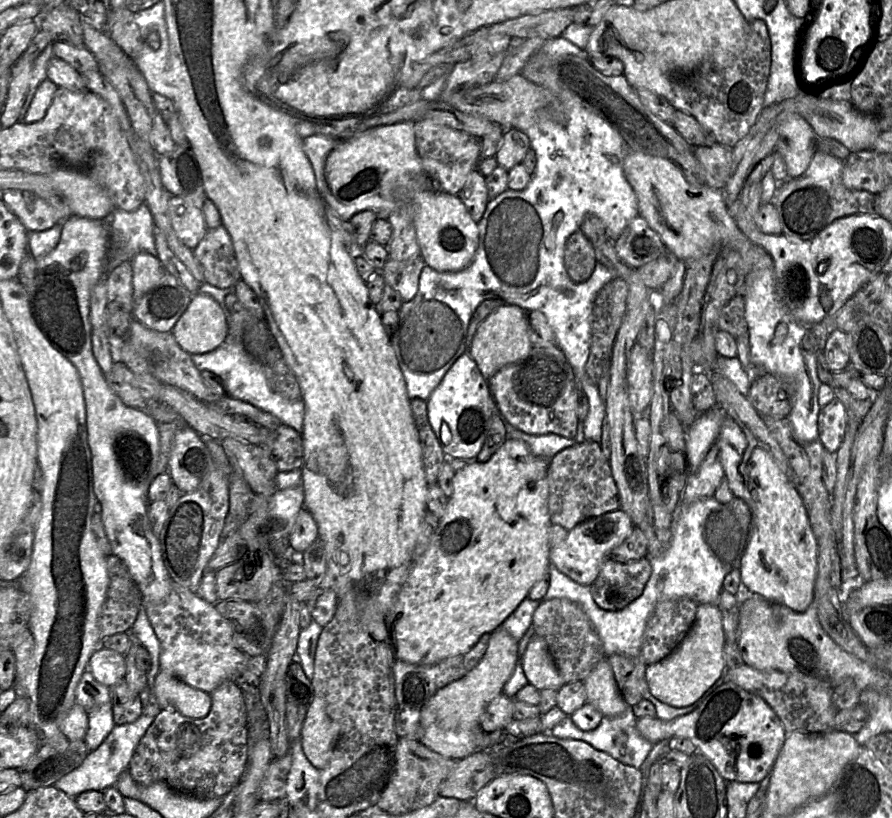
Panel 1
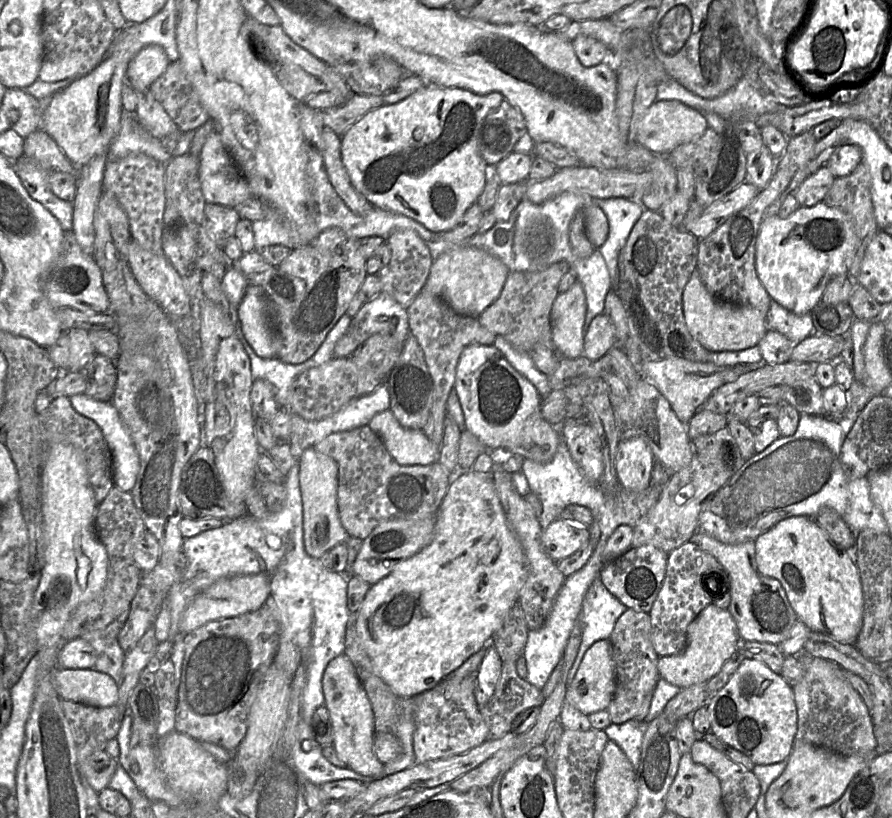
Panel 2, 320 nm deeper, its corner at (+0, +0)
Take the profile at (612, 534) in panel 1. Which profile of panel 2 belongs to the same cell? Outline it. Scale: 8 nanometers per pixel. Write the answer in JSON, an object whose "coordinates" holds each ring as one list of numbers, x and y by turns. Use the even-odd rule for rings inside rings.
{"coordinates":[[561,517,542,529,541,545,555,562,563,560,578,551,590,539,590,532,578,522]]}

